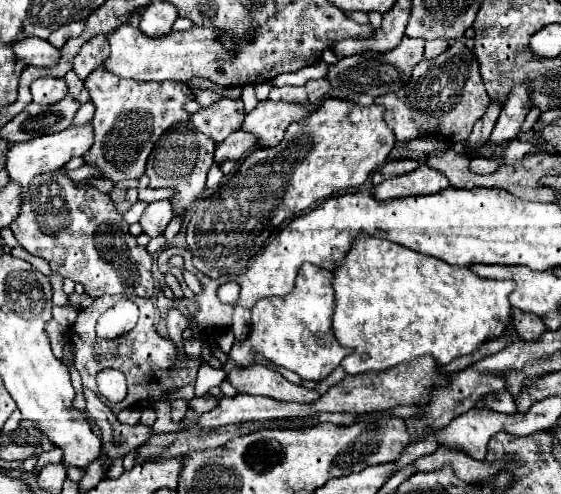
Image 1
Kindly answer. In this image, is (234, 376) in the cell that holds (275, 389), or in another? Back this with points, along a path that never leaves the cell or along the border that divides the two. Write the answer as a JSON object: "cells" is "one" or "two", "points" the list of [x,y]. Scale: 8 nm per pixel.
{"cells":"one","points":[[255,388]]}

